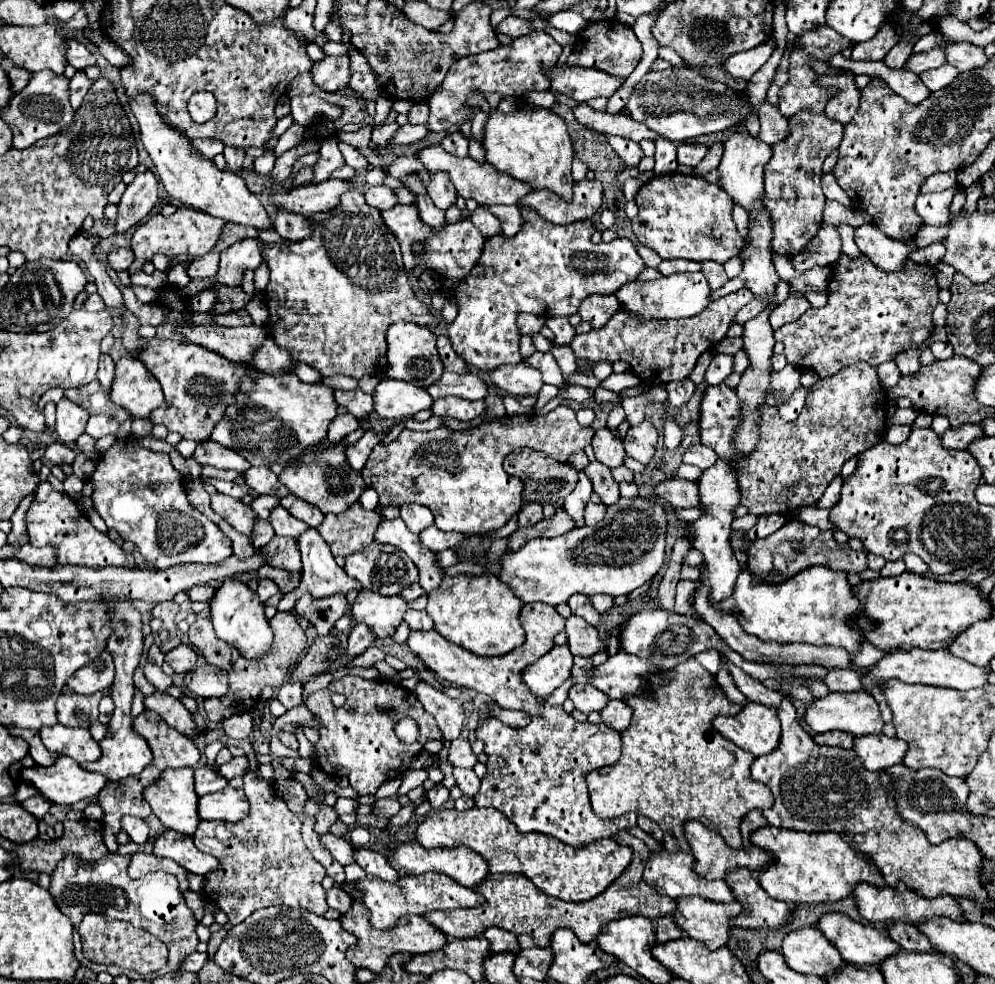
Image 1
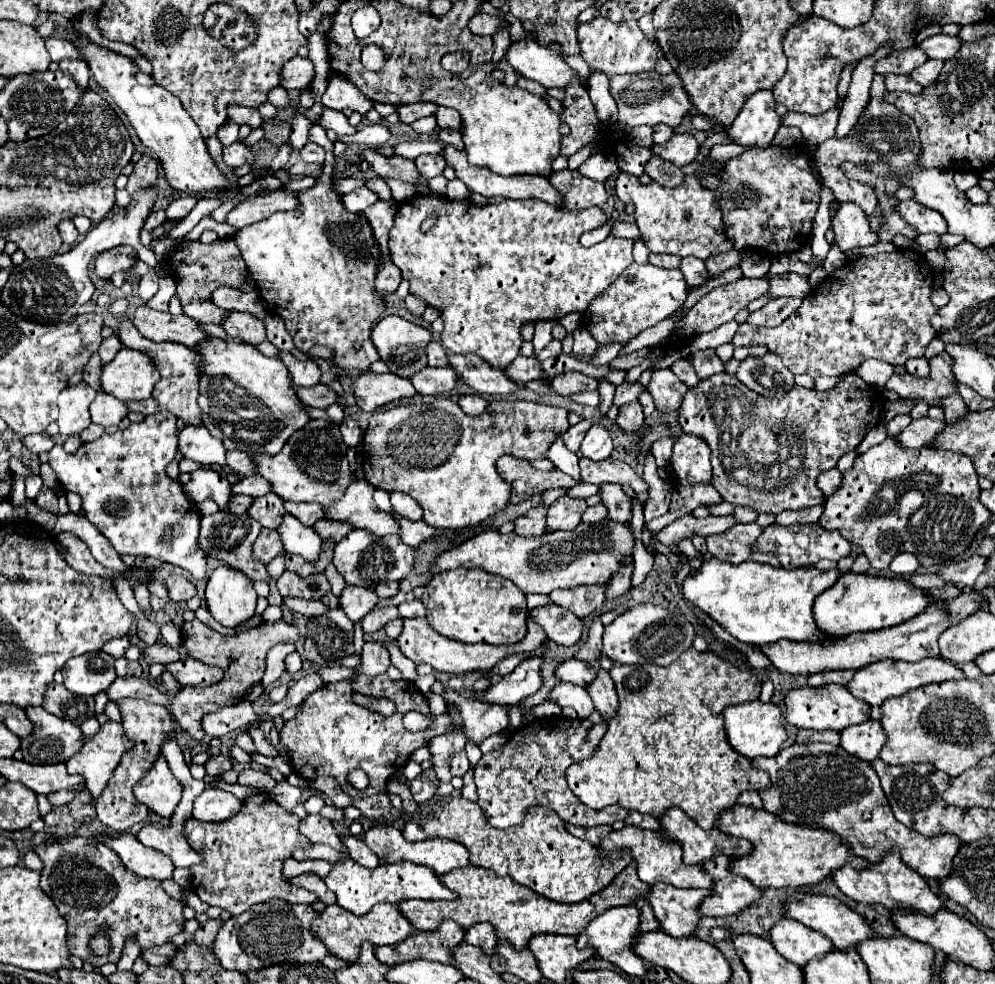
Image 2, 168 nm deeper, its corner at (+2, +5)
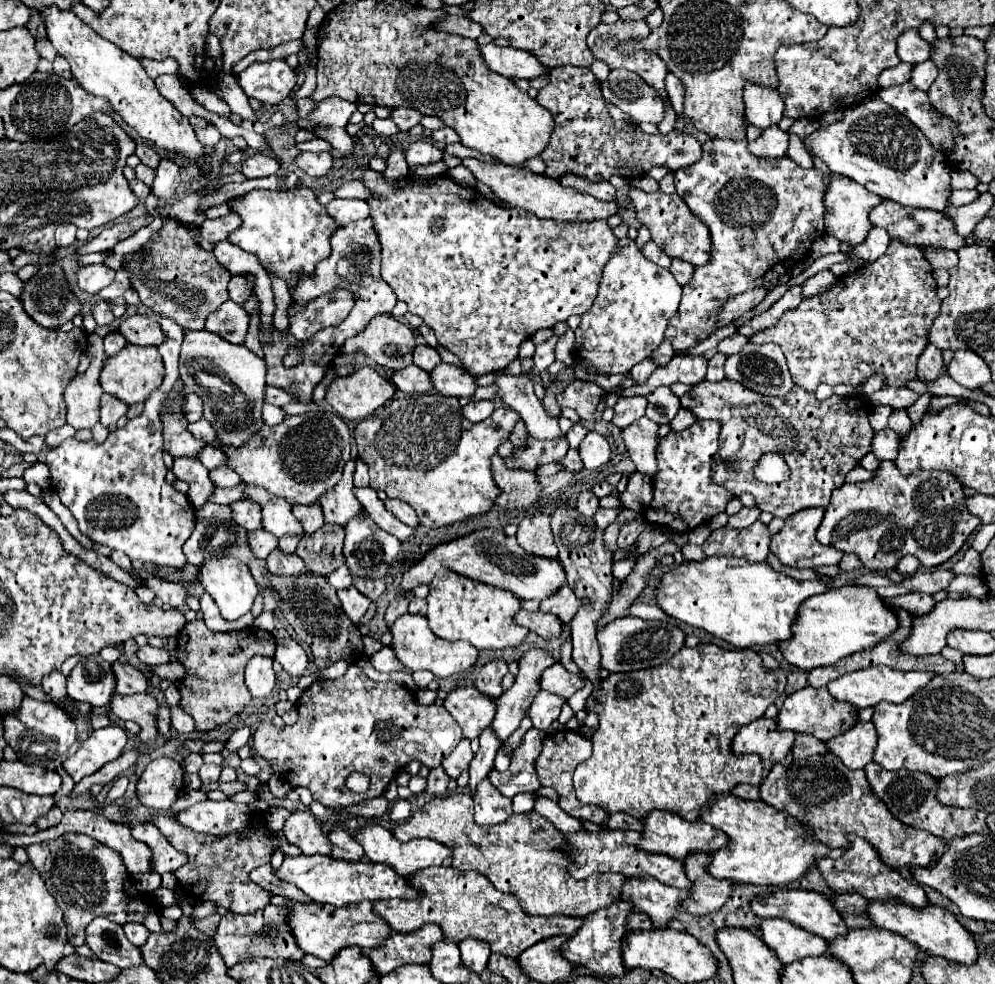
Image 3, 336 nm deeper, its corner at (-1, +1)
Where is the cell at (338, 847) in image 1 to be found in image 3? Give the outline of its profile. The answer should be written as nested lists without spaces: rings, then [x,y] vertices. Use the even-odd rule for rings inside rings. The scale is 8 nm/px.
[[[294,812],[284,824],[284,834],[304,854],[328,854],[328,834],[310,812]]]

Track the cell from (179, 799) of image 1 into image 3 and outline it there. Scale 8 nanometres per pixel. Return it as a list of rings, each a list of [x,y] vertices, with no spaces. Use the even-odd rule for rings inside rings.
[[[172,758],[152,760],[136,784],[138,800],[148,808],[168,810],[178,798],[182,780],[184,770],[176,760]]]

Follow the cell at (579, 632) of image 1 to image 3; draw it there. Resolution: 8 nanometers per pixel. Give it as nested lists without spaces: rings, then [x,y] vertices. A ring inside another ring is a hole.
[[[520,610],[514,618],[520,626],[530,628],[532,632],[536,632],[538,636],[542,636],[546,640],[560,638],[560,634],[562,634],[562,622],[554,614],[548,614],[548,612],[542,612],[542,610],[538,610],[538,612]]]

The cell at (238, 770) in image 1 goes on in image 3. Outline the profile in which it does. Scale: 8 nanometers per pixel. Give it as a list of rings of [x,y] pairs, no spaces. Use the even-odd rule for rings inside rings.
[[[204,764],[202,768],[200,768],[200,780],[204,782],[204,784],[208,784],[208,782],[216,782],[218,778],[220,778],[220,772],[222,772],[222,766],[216,766],[216,764]]]

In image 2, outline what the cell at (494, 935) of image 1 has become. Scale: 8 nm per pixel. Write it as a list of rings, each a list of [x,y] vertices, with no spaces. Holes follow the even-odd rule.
[[[475,924],[475,926],[467,928],[463,942],[481,948],[483,954],[491,954],[495,950],[495,946],[497,946],[497,936],[493,936],[493,926]]]

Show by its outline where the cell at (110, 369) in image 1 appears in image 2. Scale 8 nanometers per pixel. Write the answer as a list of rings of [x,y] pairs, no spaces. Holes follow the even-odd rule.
[[[113,334],[113,336],[109,336],[109,338],[105,338],[105,340],[101,342],[101,346],[99,346],[101,362],[103,362],[103,364],[111,362],[111,360],[115,358],[115,354],[117,354],[121,348],[123,348],[123,344],[119,342],[119,338],[117,338],[115,334]]]

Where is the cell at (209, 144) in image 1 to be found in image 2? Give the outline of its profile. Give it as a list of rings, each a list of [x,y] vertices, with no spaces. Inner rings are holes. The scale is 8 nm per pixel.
[[[227,120],[225,126],[221,126],[221,130],[217,132],[217,136],[219,136],[219,140],[221,140],[223,146],[229,146],[229,144],[237,142],[237,138],[239,138],[239,124]]]

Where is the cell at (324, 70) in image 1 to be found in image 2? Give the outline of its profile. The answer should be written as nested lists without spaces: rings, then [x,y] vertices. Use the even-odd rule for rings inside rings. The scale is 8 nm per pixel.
[[[295,56],[281,68],[281,88],[301,90],[313,82],[313,62],[309,58]]]

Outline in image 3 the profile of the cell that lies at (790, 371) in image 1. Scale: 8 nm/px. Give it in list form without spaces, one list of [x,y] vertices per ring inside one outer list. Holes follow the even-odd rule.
[[[748,342],[738,354],[728,356],[728,360],[724,364],[724,372],[726,372],[726,378],[736,380],[742,386],[746,386],[746,388],[750,388],[750,390],[754,390],[758,394],[764,394],[764,396],[780,396],[780,398],[784,398],[794,388],[794,382],[792,382],[790,372],[788,372],[786,358],[782,354],[780,346],[776,346],[776,344],[752,346]]]

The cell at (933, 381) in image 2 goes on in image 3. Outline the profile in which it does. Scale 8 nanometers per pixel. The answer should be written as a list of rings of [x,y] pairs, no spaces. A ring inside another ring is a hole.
[[[928,344],[922,356],[918,358],[918,378],[932,382],[936,378],[928,378],[928,374],[944,374],[944,372],[946,372],[946,364],[942,360],[942,352],[936,346]]]

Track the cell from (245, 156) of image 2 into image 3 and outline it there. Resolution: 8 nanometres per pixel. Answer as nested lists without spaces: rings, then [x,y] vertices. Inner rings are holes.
[[[256,152],[254,156],[248,156],[244,162],[242,162],[242,174],[246,178],[262,178],[262,176],[270,176],[278,170],[278,162],[268,156],[268,154],[262,154],[262,152]]]

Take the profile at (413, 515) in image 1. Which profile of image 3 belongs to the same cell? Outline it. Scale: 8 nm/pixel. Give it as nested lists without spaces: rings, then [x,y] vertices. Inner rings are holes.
[[[388,498],[384,504],[386,504],[386,508],[388,508],[396,518],[400,518],[404,524],[408,524],[408,526],[418,526],[416,512],[414,512],[412,506],[408,506],[406,502],[400,502],[400,500],[394,500],[394,498]]]

